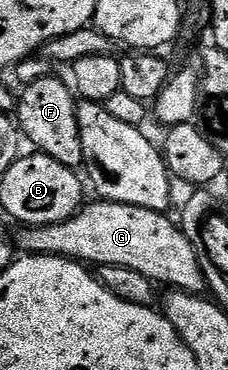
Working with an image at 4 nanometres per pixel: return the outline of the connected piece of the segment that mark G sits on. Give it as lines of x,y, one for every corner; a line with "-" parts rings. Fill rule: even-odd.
88,201
69,220
24,229
18,245
23,245
24,251
33,254
72,258
74,262
90,264
95,268
109,264
133,268
133,272
141,272
141,276
152,282
164,282
171,286
167,288
174,288
179,292
202,295
207,290
207,282
203,279
201,264
197,260
193,244
176,223
174,226
167,219
166,213
129,204
94,201

